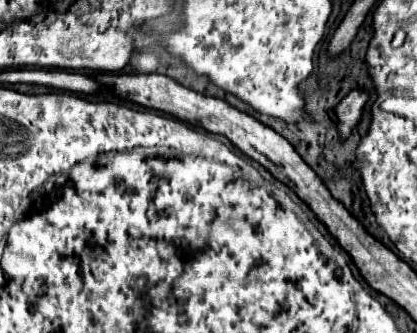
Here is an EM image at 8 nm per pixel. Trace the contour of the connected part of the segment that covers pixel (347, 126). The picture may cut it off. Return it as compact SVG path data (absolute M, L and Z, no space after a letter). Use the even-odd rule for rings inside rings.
M351 91L337 107L335 107L335 117L337 117L337 127L339 127L339 137L345 141L351 135L351 129L359 123L361 119L361 109L367 101L365 91Z

